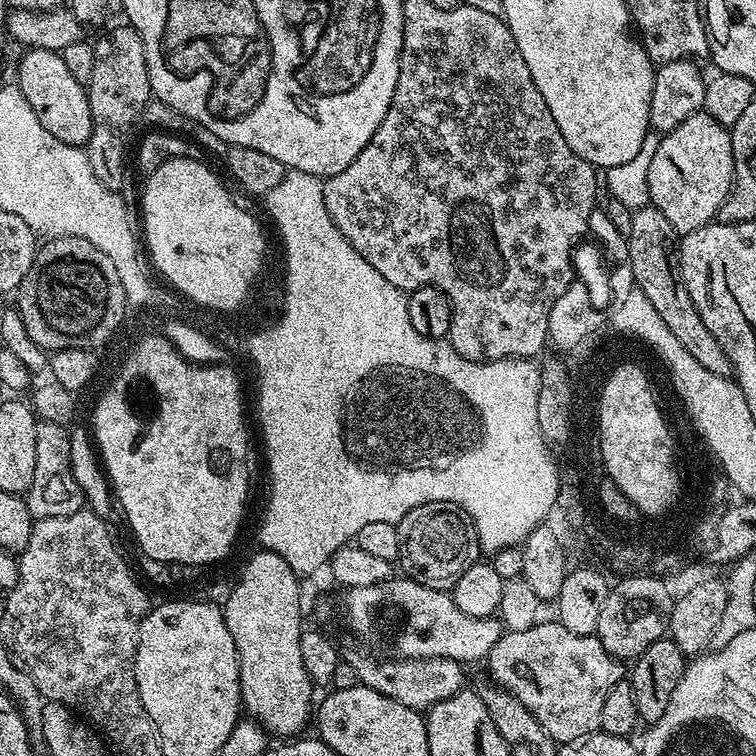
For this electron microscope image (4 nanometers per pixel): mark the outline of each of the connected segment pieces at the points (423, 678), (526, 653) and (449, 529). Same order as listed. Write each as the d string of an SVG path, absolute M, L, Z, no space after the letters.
M388 658L385 664L363 665L363 687L378 690L378 694L386 694L394 702L402 702L410 710L421 714L427 713L438 702L446 702L454 694L458 694L464 687L465 665L450 658L437 660L402 660Z
M541 622L521 632L505 631L494 642L487 664L490 679L514 694L557 745L573 743L597 731L606 694L626 676L596 635L570 634L559 622Z
M426 502L422 506L414 506L398 521L396 529L398 530L398 546L400 547L398 564L399 567L404 567L403 575L409 580L416 580L420 584L424 584L427 588L451 590L458 582L458 578L462 578L462 574L466 574L466 570L470 570L470 566L474 566L481 559L478 530L472 519L456 504Z

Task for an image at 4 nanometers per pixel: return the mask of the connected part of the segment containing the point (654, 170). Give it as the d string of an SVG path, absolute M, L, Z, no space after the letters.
M693 112L690 118L686 118L674 130L663 133L658 150L654 150L648 175L648 199L651 207L666 214L666 222L670 222L670 226L678 234L693 232L704 224L713 223L716 220L716 212L732 189L733 166L731 131L714 118L710 118L707 112Z

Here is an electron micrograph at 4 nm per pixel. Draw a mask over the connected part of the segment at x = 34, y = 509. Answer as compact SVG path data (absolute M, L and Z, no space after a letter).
M40 420L34 434L34 482L30 482L26 499L33 521L46 518L62 518L85 507L82 487L71 470L71 438L69 429L62 424Z

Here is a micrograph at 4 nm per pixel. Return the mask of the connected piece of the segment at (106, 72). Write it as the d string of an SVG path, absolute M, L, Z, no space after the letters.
M130 26L123 27L95 41L94 71L86 85L92 115L92 133L86 145L88 161L98 182L113 190L120 190L124 184L124 151L128 148L128 131L135 126L148 100L153 99L146 50L140 33Z

